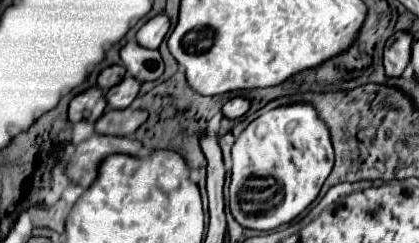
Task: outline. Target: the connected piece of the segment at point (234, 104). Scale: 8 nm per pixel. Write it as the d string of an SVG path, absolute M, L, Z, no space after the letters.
M233 97L233 99L229 99L223 105L223 115L229 117L229 119L237 119L237 117L241 117L249 109L249 105L251 105L249 99L245 99L245 97Z

